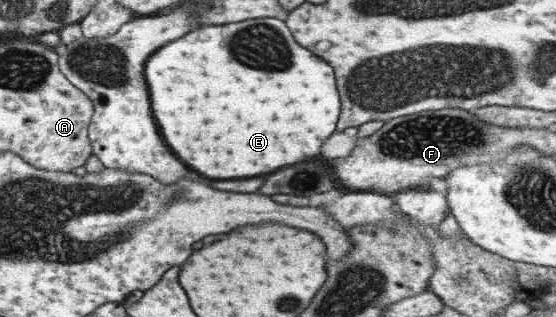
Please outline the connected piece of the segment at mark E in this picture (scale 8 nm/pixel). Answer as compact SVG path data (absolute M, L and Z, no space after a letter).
M283 17L279 18L252 18L242 22L230 22L226 25L218 26L202 26L194 32L184 34L182 38L176 38L172 42L168 42L166 46L158 48L152 56L146 59L144 64L144 80L148 86L148 94L150 94L150 108L152 108L152 116L158 124L158 130L166 142L166 146L178 156L178 160L182 158L182 162L186 166L190 166L194 172L212 178L212 180L232 180L232 178L250 178L250 176L258 176L262 172L272 172L280 166L286 164L296 164L306 160L308 156L318 154L322 142L330 136L330 132L334 130L336 118L338 118L338 110L340 110L340 102L338 102L338 92L334 86L334 78L332 78L332 68L322 62L320 58L316 58L314 54L310 54L308 50L296 46L296 42L292 40L290 32L284 25Z

